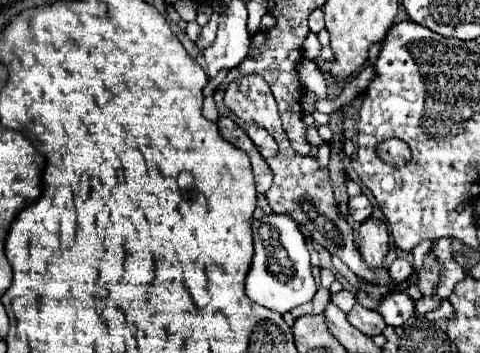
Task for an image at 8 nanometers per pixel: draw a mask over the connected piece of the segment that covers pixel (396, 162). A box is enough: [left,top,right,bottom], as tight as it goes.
[377,138,411,168]

